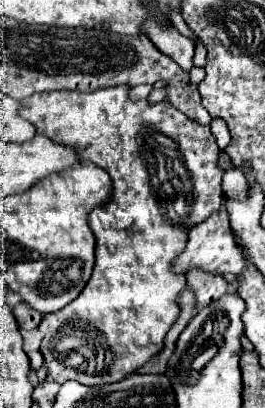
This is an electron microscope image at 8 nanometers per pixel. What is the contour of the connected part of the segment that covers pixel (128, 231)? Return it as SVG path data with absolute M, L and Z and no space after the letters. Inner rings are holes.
M129 87L97 89L95 93L51 91L51 93L33 93L31 97L21 101L19 115L23 119L31 121L37 127L39 135L47 135L55 143L77 147L85 161L91 161L91 163L103 167L111 175L111 179L113 179L113 197L111 197L111 201L107 205L103 205L103 207L93 209L91 215L89 215L89 225L91 225L91 229L95 233L95 239L97 239L97 261L95 261L93 275L87 281L85 291L81 291L81 295L75 301L71 301L67 307L63 307L61 311L45 315L41 325L39 325L39 331L43 333L41 353L45 357L45 367L49 371L49 377L55 379L57 383L73 379L73 381L83 383L87 387L95 387L95 385L107 385L107 383L123 381L125 377L135 373L139 367L143 367L151 357L155 357L163 349L163 339L165 339L167 331L171 329L171 325L175 323L175 319L179 317L179 303L177 303L179 295L181 295L181 291L187 289L187 277L185 275L177 275L173 271L173 261L183 253L183 249L187 245L187 231L193 225L197 225L203 219L207 219L211 213L215 213L223 205L223 189L221 189L223 169L219 169L219 165L217 165L217 159L219 159L221 151L217 147L217 141L215 141L209 125L199 125L199 123L191 121L189 117L185 117L181 111L177 111L169 103L157 103L157 105L149 105L147 101L133 103L133 101L127 99L127 91L129 91Z

